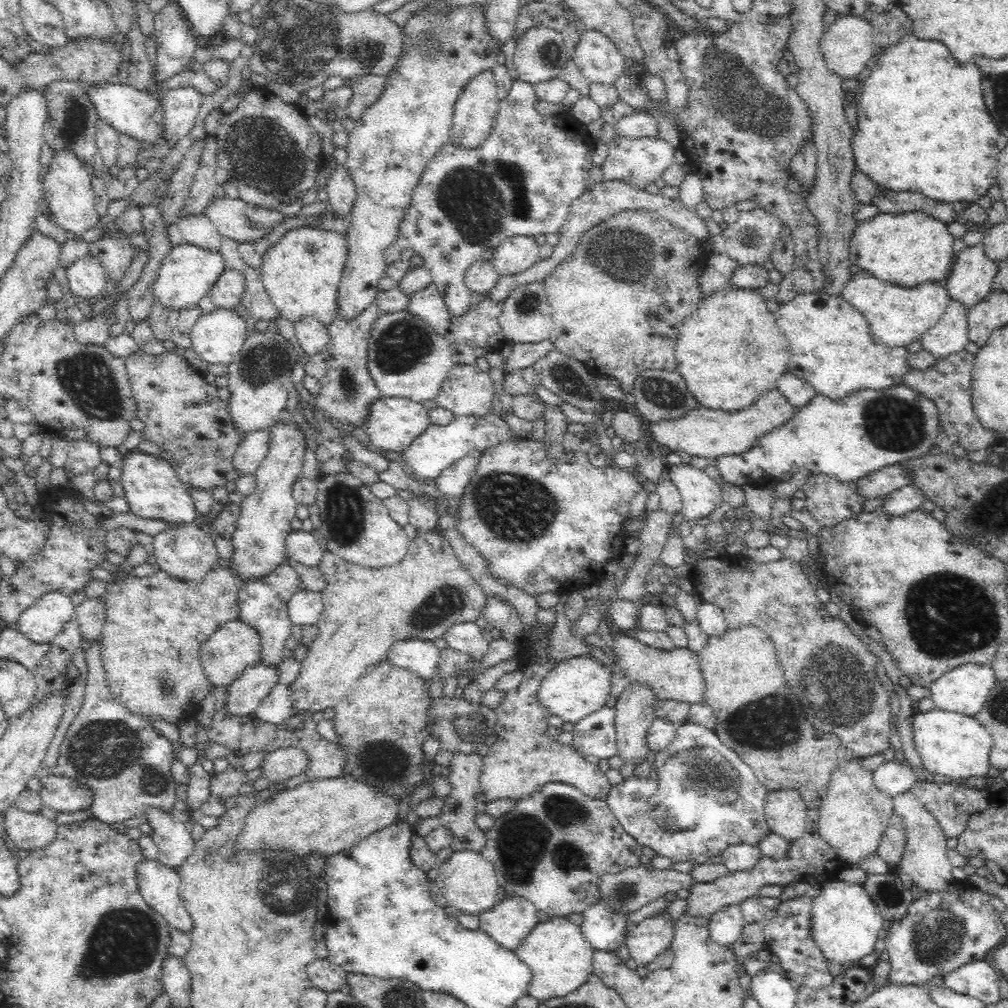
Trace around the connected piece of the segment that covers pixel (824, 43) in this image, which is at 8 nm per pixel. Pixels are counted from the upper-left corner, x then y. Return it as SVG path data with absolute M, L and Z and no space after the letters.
M839 15L834 23L826 27L819 43L828 70L843 80L863 77L870 60L879 51L873 40L873 28L863 17Z

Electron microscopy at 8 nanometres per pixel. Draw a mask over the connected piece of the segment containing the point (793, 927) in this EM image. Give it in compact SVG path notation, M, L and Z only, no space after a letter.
M807 894L781 902L777 906L772 920L763 930L765 944L770 945L772 954L778 956L780 968L784 970L785 976L795 986L800 984L821 987L833 979L827 967L827 960L822 954L822 949L816 945L812 936L812 908L813 897Z

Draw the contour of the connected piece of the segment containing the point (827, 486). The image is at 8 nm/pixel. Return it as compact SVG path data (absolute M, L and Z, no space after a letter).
M810 473L800 491L806 495L804 504L808 514L823 527L860 514L867 499L860 493L856 481L842 482L822 473Z

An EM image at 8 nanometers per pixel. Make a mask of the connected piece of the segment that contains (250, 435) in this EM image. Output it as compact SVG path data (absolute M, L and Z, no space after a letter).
M270 427L264 430L254 429L245 434L234 456L234 465L240 474L255 474L270 451L271 441Z

